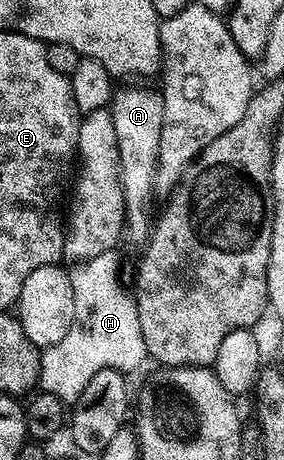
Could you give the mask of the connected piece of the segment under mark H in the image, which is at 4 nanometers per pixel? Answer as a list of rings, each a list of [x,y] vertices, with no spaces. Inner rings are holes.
[[[115,251],[98,254],[98,258],[83,261],[80,268],[71,269],[74,290],[74,322],[66,336],[57,345],[43,349],[40,357],[39,387],[45,392],[54,394],[65,406],[75,405],[80,399],[82,390],[86,390],[86,382],[98,374],[98,370],[119,368],[129,370],[136,368],[146,360],[148,351],[146,342],[142,342],[142,326],[138,326],[138,310],[133,293],[120,285],[120,260]]]

